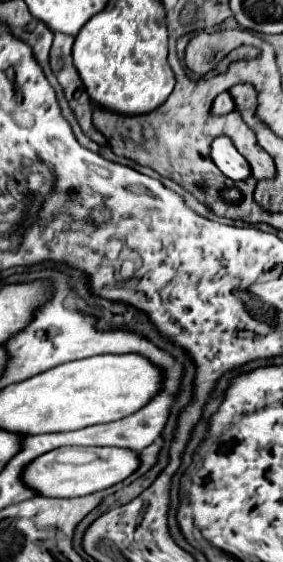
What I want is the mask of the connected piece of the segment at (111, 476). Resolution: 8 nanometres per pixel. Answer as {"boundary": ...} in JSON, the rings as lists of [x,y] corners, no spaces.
{"boundary":[[[95,448],[97,458],[89,464],[61,464],[55,460],[59,450],[51,450],[35,460],[31,468],[27,468],[27,484],[31,488],[39,488],[41,496],[57,496],[57,498],[77,498],[77,496],[87,496],[105,488],[111,488],[131,474],[135,474],[141,466],[139,452],[129,450],[129,448]]]}

